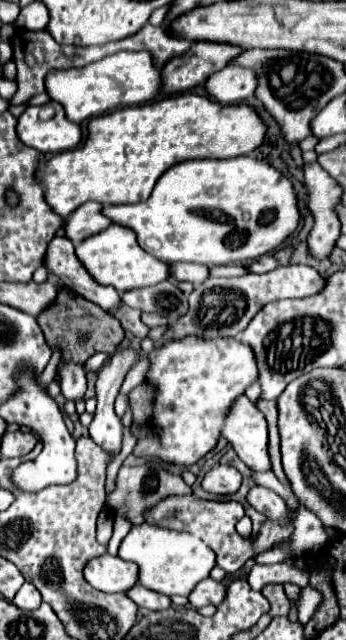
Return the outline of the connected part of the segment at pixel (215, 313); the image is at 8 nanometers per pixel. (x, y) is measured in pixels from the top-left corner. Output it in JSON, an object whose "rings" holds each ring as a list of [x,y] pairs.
{"rings":[[[289,264],[275,268],[267,274],[245,274],[239,278],[209,278],[203,284],[199,284],[191,298],[189,298],[189,312],[179,318],[177,322],[169,324],[167,334],[155,342],[155,346],[161,346],[163,340],[169,338],[183,338],[189,334],[201,336],[201,338],[237,338],[241,336],[243,328],[249,324],[249,320],[267,304],[281,298],[303,298],[317,294],[325,286],[325,278],[301,264]]]}

